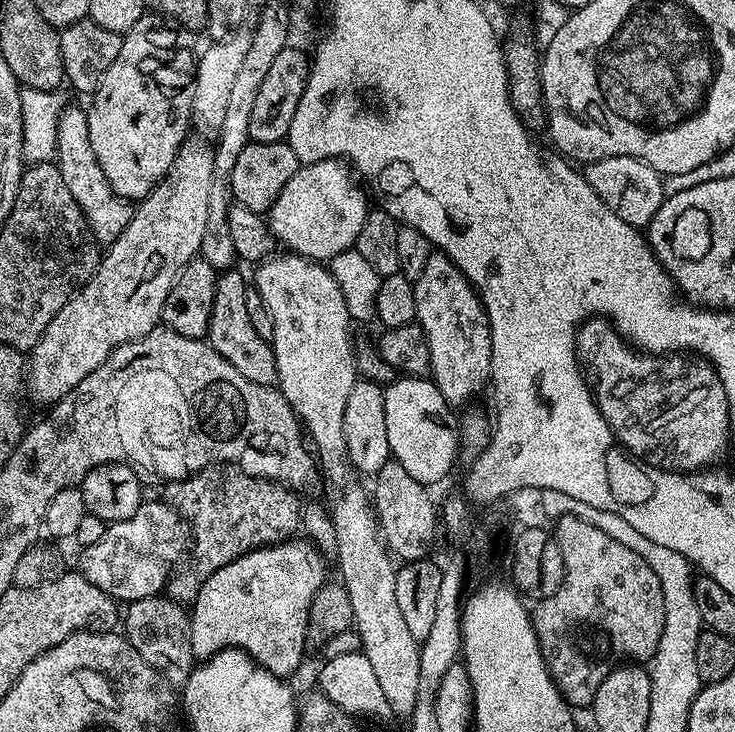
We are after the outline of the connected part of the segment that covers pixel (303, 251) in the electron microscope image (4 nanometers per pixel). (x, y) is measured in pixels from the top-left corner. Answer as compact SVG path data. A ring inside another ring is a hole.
M333 158L318 160L314 164L300 167L294 174L294 178L290 178L286 186L282 186L282 194L278 194L278 198L268 209L266 219L269 231L283 247L284 244L288 247L285 249L289 253L304 256L307 260L329 262L335 255L342 254L355 245L358 234L362 234L362 226L366 222L369 211L369 197L358 183L353 169L343 159Z

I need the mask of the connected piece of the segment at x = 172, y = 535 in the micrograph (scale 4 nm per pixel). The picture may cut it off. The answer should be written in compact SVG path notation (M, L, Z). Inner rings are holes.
M148 498L140 503L138 510L134 510L134 514L130 518L109 524L106 534L102 534L100 541L94 542L94 546L83 549L79 553L81 556L78 571L81 576L94 582L94 586L98 586L98 590L106 590L106 594L110 594L113 600L131 602L161 595L167 589L168 581L173 575L172 567L183 556L186 556L189 548L190 529L180 519L179 512L163 499L151 500Z

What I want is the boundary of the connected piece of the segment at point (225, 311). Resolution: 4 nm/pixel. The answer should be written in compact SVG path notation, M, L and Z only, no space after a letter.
M224 270L216 277L214 286L214 302L210 314L210 326L208 327L207 343L212 345L242 378L250 382L258 382L258 386L273 387L278 378L278 366L274 358L274 350L271 343L264 340L254 330L250 323L250 314L246 310L246 294L250 290L250 284L244 281L244 276L237 270Z

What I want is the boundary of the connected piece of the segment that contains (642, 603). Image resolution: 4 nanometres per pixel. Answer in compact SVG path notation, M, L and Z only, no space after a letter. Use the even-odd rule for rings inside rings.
M562 516L554 524L554 535L558 542L558 550L562 550L562 562L564 563L564 581L562 586L558 586L558 590L554 590L554 594L550 594L550 598L539 601L535 605L534 611L531 613L532 625L536 631L536 637L540 643L540 649L544 655L544 660L548 664L548 673L552 676L553 682L558 686L558 690L563 694L569 705L576 704L591 705L594 694L598 690L598 686L602 686L604 681L602 672L604 672L604 626L606 628L614 628L614 632L622 632L622 644L626 646L626 650L632 650L636 654L636 662L651 661L652 656L658 650L658 638L662 638L662 626L664 625L664 599L662 598L662 582L658 578L658 574L654 574L654 570L650 570L650 566L646 566L646 562L642 558L638 558L638 554L634 554L634 550L622 546L622 542L618 542L614 538L610 538L610 534L598 530L598 526L590 526L590 522L582 522L582 518L577 516ZM604 598L604 624L596 624L596 622L584 622L588 620L586 616L590 616L592 620L592 612L586 612L588 608L594 612L600 606L600 600Z

